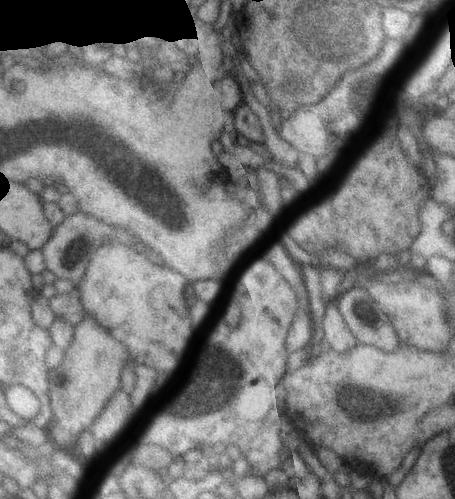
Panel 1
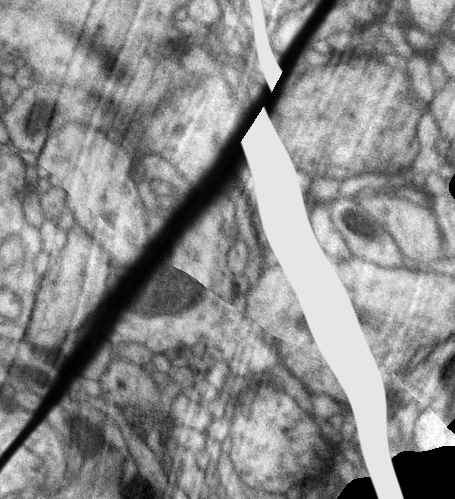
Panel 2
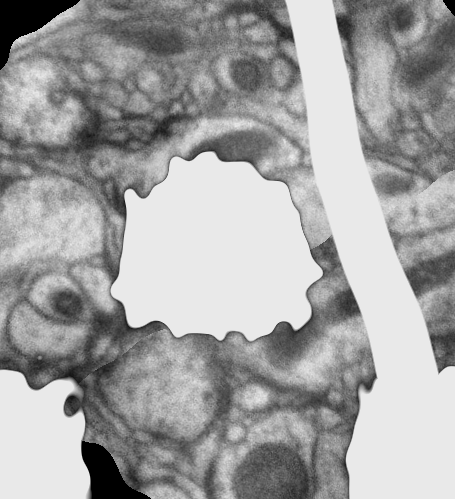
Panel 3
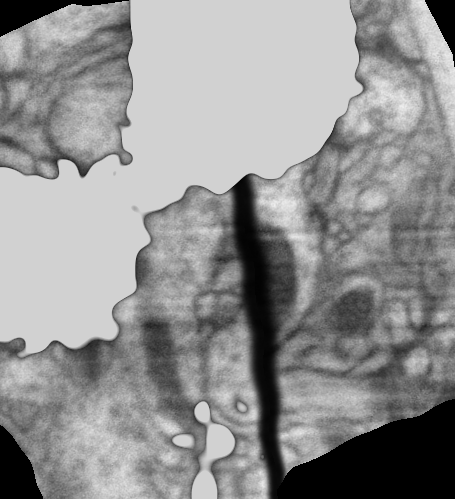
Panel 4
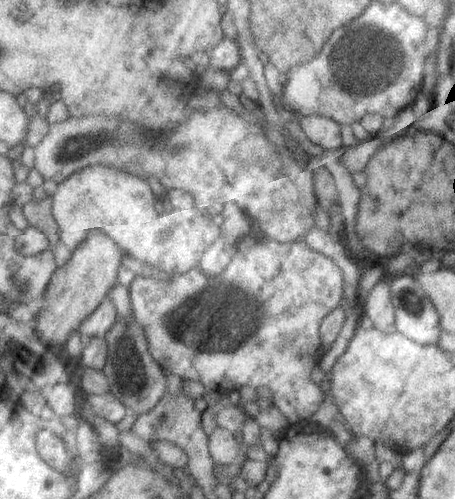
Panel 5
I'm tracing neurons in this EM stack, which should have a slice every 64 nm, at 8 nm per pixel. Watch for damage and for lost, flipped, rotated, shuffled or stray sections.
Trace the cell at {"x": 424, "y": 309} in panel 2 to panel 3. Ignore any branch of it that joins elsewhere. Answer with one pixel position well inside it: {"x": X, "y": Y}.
{"x": 52, "y": 215}

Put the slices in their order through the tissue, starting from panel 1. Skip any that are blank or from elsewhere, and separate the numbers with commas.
1, 2, 5, 4, 3

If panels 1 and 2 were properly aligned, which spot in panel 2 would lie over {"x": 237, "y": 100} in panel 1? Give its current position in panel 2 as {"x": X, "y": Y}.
{"x": 211, "y": 12}

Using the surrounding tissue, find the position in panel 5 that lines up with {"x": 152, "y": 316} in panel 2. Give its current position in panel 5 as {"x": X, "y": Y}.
{"x": 211, "y": 353}

